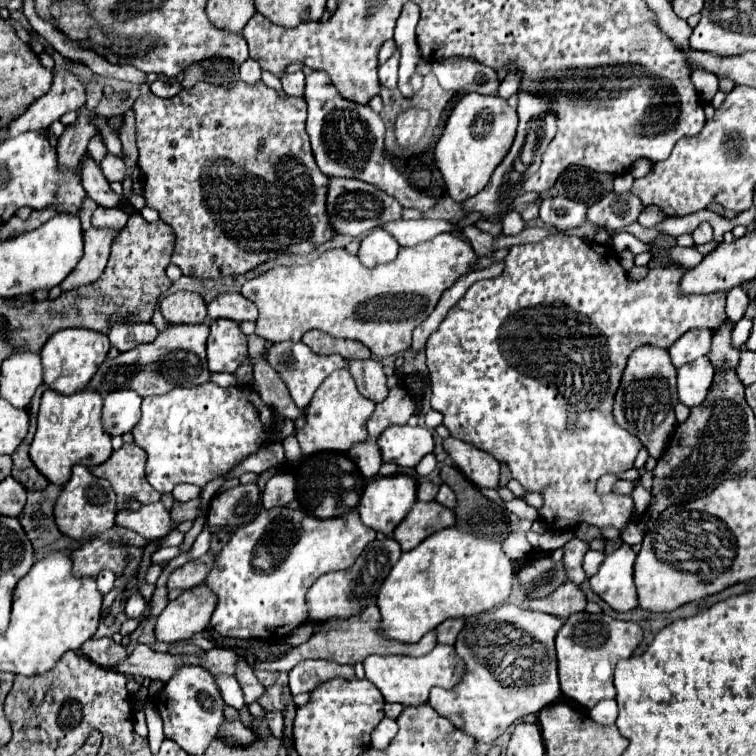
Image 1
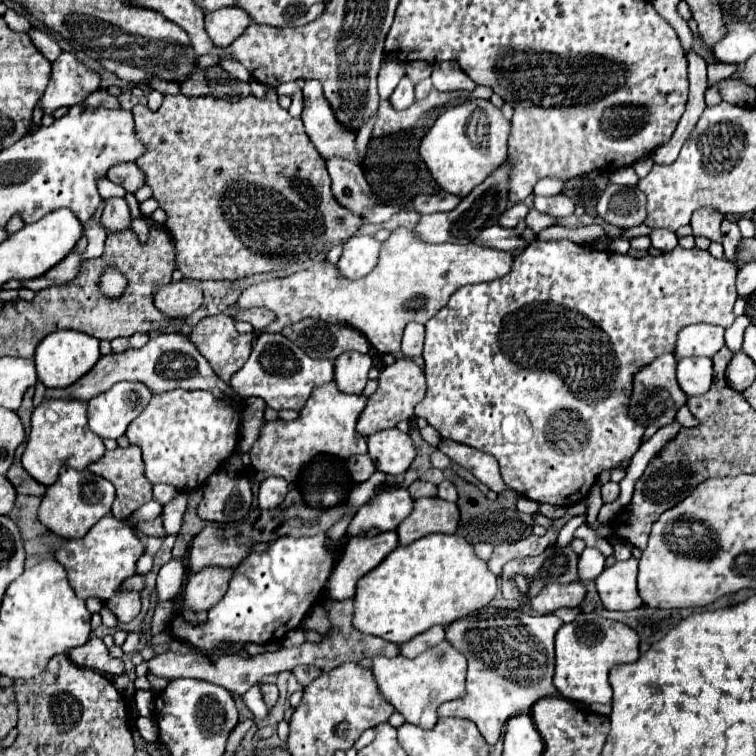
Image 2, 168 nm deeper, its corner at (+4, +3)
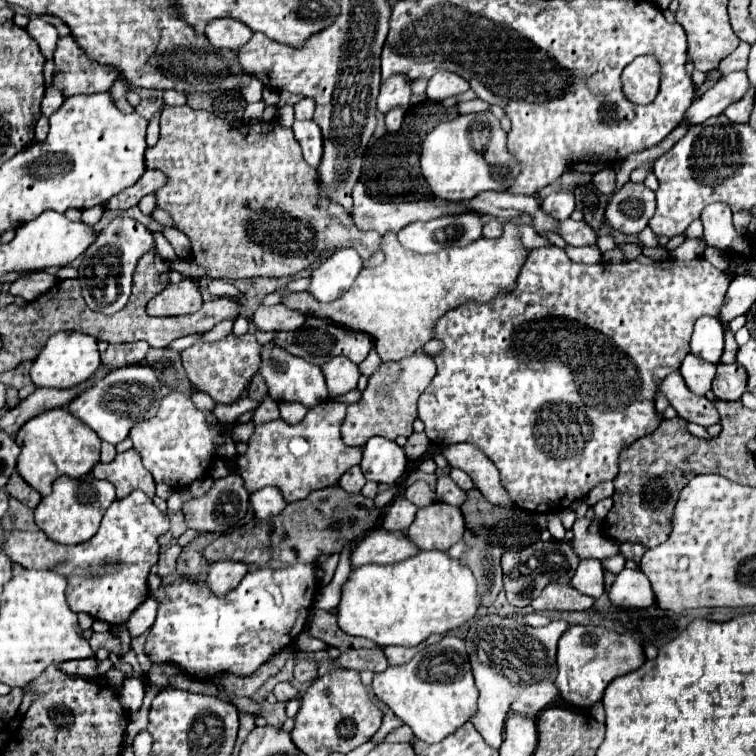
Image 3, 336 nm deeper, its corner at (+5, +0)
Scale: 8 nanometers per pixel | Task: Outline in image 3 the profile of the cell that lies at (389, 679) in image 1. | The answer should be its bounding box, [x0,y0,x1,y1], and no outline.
[374,636,478,744]

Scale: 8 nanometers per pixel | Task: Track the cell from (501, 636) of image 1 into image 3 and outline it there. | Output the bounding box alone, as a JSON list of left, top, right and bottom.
[466,616,570,748]

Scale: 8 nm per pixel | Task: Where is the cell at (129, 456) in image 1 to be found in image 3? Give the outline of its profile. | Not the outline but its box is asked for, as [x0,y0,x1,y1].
[92,450,154,498]

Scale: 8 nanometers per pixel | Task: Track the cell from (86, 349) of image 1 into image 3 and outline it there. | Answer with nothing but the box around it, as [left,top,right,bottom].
[30,332,100,388]

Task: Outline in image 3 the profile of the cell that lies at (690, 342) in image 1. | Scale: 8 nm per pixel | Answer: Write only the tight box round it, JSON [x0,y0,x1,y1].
[690,316,724,364]

